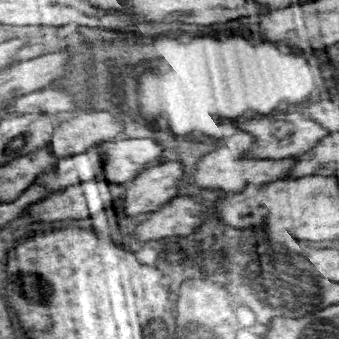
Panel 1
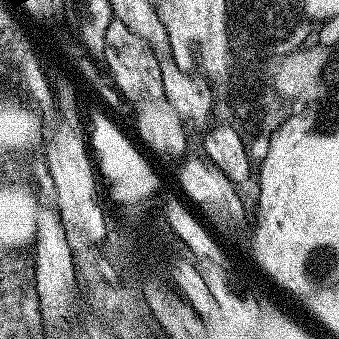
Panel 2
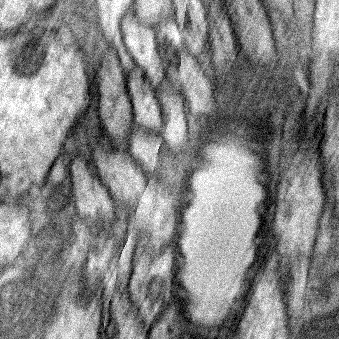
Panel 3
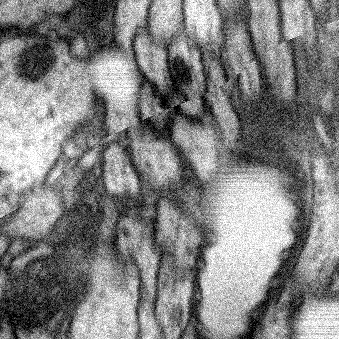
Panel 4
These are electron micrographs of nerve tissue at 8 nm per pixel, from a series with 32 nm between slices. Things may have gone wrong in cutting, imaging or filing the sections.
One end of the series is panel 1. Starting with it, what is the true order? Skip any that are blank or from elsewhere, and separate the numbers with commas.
1, 3, 4, 2

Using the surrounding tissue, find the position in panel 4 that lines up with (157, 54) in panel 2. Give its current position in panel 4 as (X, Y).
(153, 292)

